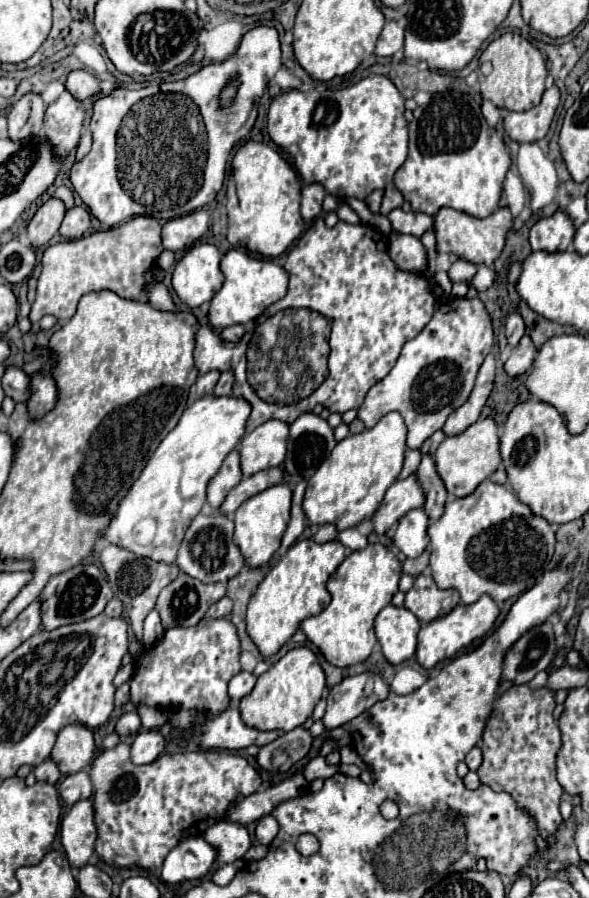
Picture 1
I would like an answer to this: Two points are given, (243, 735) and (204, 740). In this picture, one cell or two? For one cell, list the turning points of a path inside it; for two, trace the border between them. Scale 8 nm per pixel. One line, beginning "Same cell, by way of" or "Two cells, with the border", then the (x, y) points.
Same cell, by way of (223, 735)

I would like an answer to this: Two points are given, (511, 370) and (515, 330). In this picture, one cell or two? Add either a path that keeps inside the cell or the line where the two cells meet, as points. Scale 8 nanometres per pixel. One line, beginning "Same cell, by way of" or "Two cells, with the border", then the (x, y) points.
Two cells, with the border (511, 347), (516, 347), (520, 343), (520, 340), (522, 339), (522, 336), (524, 336), (525, 333)

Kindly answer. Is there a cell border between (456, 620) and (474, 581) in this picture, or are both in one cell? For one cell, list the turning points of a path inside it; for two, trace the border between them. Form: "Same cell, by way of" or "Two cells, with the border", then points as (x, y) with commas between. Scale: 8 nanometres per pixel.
Two cells, with the border (461, 603), (465, 605), (474, 604), (484, 594), (487, 594), (494, 602), (497, 602), (497, 605), (501, 606)

